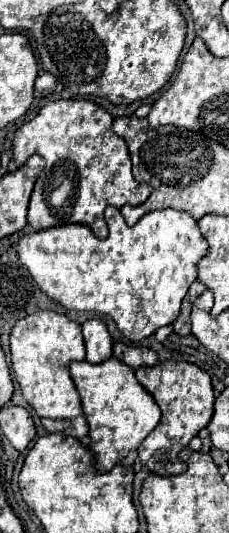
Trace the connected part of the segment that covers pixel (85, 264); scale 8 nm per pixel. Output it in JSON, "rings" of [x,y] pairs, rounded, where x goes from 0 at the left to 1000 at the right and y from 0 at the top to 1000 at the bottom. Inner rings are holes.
{"rings":[[[511,388],[459,392],[459,415],[476,426],[467,448],[415,445],[389,422],[293,418],[258,426],[214,426],[162,437],[92,441],[74,452],[74,478],[92,497],[135,512],[144,527],[170,535],[188,550],[205,550],[231,565],[266,568],[301,583],[432,583],[502,598],[520,621],[563,640],[616,640],[677,625],[712,610],[747,610],[782,595],[790,561],[808,557],[825,535],[860,523],[852,497],[904,471],[904,452],[886,448],[860,415],[773,392],[703,392],[659,396],[581,426],[563,426]],[[607,595],[633,595],[633,614],[590,617]]]}

